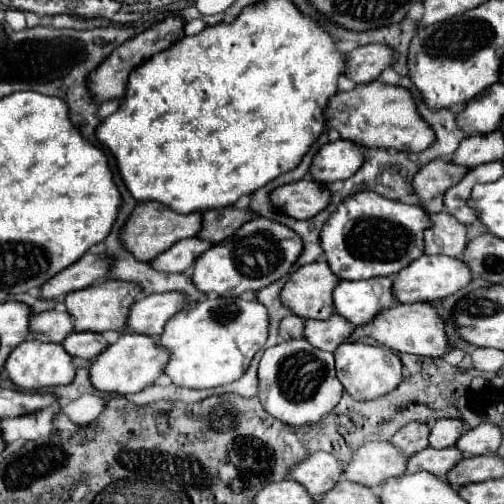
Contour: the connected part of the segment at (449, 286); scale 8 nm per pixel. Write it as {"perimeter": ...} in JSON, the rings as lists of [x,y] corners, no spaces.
{"perimeter":[[[421,256],[415,262],[411,262],[411,266],[403,268],[397,276],[395,276],[395,286],[393,292],[399,298],[399,302],[435,302],[441,300],[445,296],[455,294],[457,290],[465,288],[471,282],[471,270],[469,266],[459,260],[459,258],[451,258],[451,256]]]}

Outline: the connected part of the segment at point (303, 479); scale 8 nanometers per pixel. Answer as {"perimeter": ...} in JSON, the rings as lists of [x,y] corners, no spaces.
{"perimeter":[[[315,452],[307,456],[305,460],[297,462],[295,466],[291,466],[289,476],[301,486],[305,486],[305,490],[313,498],[317,498],[317,496],[323,496],[327,490],[331,490],[337,484],[341,470],[343,466],[333,454]]]}

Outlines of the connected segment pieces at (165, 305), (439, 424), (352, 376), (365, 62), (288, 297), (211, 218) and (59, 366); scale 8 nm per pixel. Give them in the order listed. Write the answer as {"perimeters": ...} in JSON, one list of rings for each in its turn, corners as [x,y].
{"perimeters":[[[[163,292],[163,294],[149,294],[137,300],[127,318],[127,328],[147,336],[161,336],[165,322],[173,318],[179,310],[189,304],[183,292]]],[[[435,420],[431,424],[431,434],[429,434],[429,446],[431,448],[449,448],[453,446],[459,436],[465,432],[465,424],[461,420]]],[[[347,342],[335,350],[337,378],[343,384],[345,392],[355,400],[371,400],[389,394],[403,382],[403,364],[399,356],[385,346],[371,346],[363,342]]],[[[367,44],[347,54],[347,70],[345,76],[355,80],[357,84],[373,82],[379,74],[395,64],[395,50],[385,44]]],[[[325,260],[305,264],[291,274],[281,298],[283,304],[301,318],[325,320],[335,312],[331,302],[331,290],[339,284],[339,278],[331,272]]],[[[225,206],[223,210],[207,210],[203,212],[203,230],[199,238],[219,244],[225,238],[231,238],[253,216],[255,214],[251,214],[249,208],[235,208],[235,206]]],[[[35,338],[21,342],[7,358],[5,364],[9,378],[15,382],[17,388],[21,390],[41,390],[41,388],[53,388],[61,384],[69,384],[75,378],[75,368],[73,368],[73,358],[63,350],[61,344],[51,344],[51,342],[39,342]]]]}

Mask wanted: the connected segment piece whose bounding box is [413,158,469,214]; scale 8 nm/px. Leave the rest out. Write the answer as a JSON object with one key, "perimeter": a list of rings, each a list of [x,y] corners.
{"perimeter":[[[443,158],[431,160],[427,166],[423,166],[413,180],[413,188],[415,188],[415,194],[421,198],[421,206],[429,214],[441,212],[443,194],[451,186],[455,186],[455,182],[461,182],[467,170],[469,170],[467,166],[459,166]]]}

